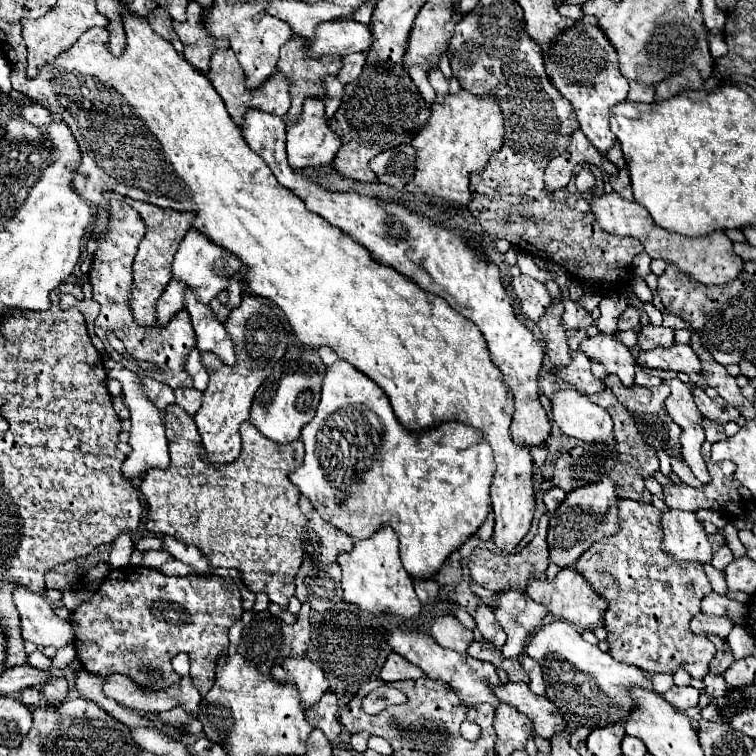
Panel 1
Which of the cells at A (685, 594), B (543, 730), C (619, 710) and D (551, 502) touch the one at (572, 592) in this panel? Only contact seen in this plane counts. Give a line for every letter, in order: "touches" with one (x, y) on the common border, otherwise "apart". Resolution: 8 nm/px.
A: touches (594, 588)
B: apart
C: touches (568, 621)
D: apart

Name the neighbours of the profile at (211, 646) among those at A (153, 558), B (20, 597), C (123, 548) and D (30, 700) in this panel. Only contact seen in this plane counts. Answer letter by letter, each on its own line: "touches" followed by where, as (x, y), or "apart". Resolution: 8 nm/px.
A: touches (150, 567)
B: touches (72, 629)
C: touches (119, 567)
D: apart

